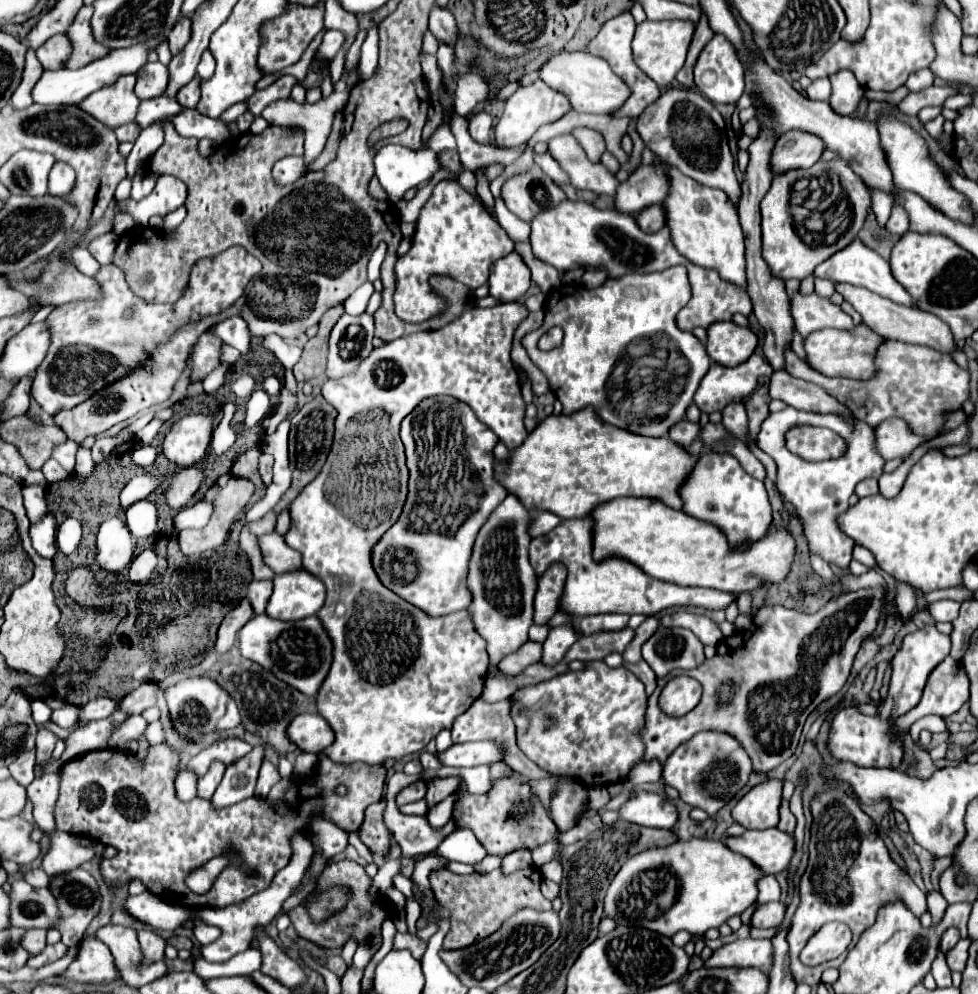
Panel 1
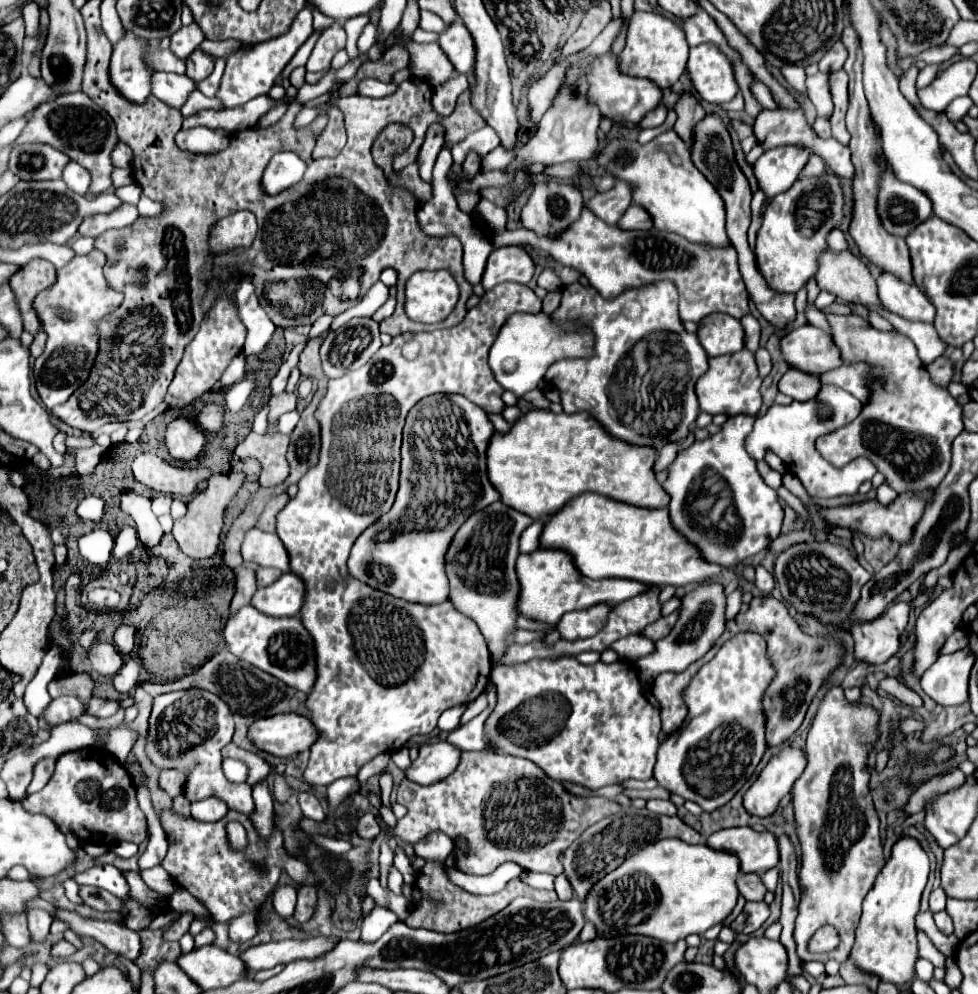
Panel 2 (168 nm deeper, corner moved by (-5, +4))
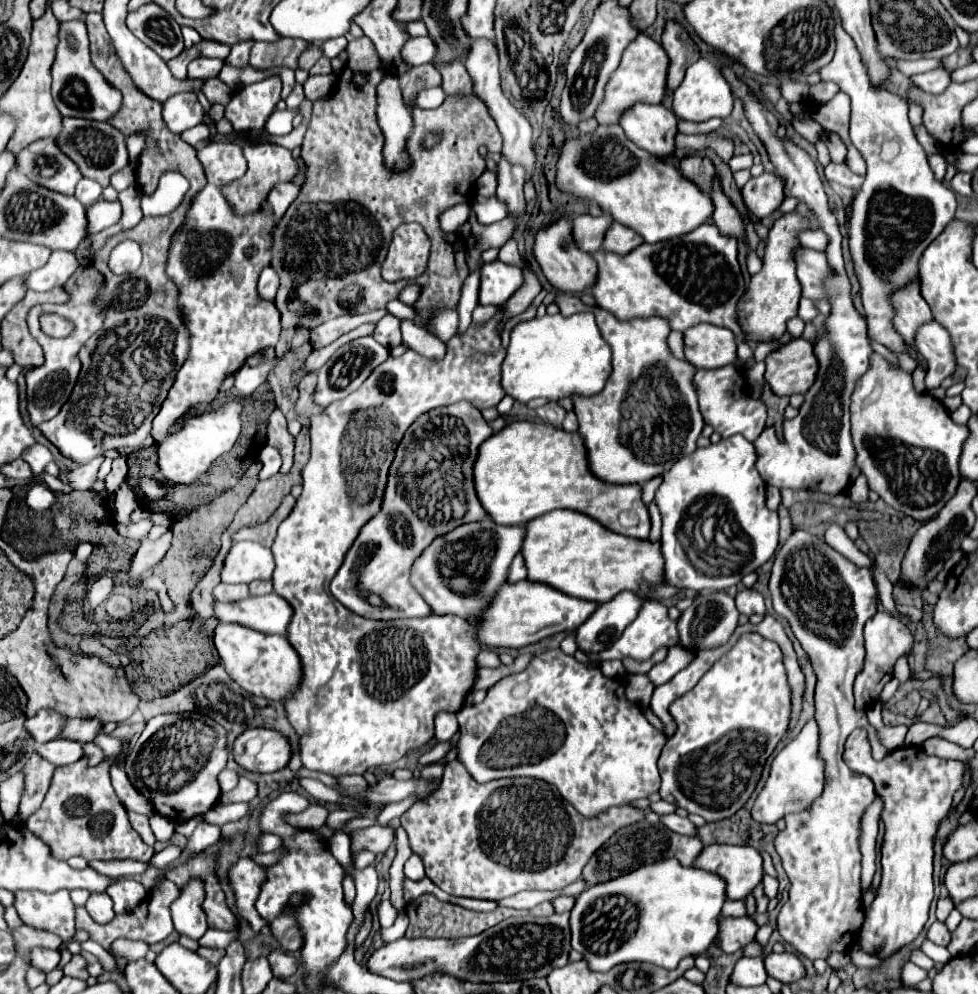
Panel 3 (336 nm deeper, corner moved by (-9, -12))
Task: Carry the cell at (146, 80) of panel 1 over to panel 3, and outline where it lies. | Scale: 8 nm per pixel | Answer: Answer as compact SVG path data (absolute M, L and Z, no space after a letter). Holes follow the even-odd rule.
M173 94L165 104L163 104L163 120L167 128L175 134L181 134L183 130L189 130L197 124L201 124L203 118L203 108L197 100L195 94Z

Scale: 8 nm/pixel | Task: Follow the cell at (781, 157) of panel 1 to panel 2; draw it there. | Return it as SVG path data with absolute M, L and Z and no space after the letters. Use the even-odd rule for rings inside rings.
M777 146L763 152L753 164L753 174L765 198L773 198L789 190L801 168L807 164L807 158L809 150L799 146Z

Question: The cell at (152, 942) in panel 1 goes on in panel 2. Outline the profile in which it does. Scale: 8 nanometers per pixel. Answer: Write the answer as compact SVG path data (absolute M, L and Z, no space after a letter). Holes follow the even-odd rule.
M181 912L179 918L165 930L165 940L169 940L169 942L179 940L179 938L189 930L189 924L191 924L193 918L195 918L195 916L193 916L191 912Z

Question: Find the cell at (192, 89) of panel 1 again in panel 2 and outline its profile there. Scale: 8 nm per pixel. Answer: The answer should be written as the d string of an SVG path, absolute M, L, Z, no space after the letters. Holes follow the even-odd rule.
M197 48L195 52L189 54L189 58L185 62L187 62L187 76L197 84L197 80L205 80L205 76L209 76L209 72L213 72L215 56Z

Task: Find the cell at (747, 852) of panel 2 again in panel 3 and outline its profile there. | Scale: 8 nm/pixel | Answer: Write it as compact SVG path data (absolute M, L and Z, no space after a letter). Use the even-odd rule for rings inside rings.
M713 844L705 846L703 852L697 856L695 868L715 872L727 880L727 898L729 900L743 900L751 890L763 880L765 870L763 870L763 858L759 850L753 850L751 846L725 846L725 844Z

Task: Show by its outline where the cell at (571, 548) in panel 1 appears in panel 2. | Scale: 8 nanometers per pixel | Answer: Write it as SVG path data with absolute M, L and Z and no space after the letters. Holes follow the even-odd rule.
M535 550L531 554L517 558L517 580L519 580L519 598L517 612L535 622L545 622L555 626L563 614L571 610L591 608L601 602L619 604L621 600L633 598L645 592L649 586L633 584L633 580L589 580L581 576L573 560L561 550Z

